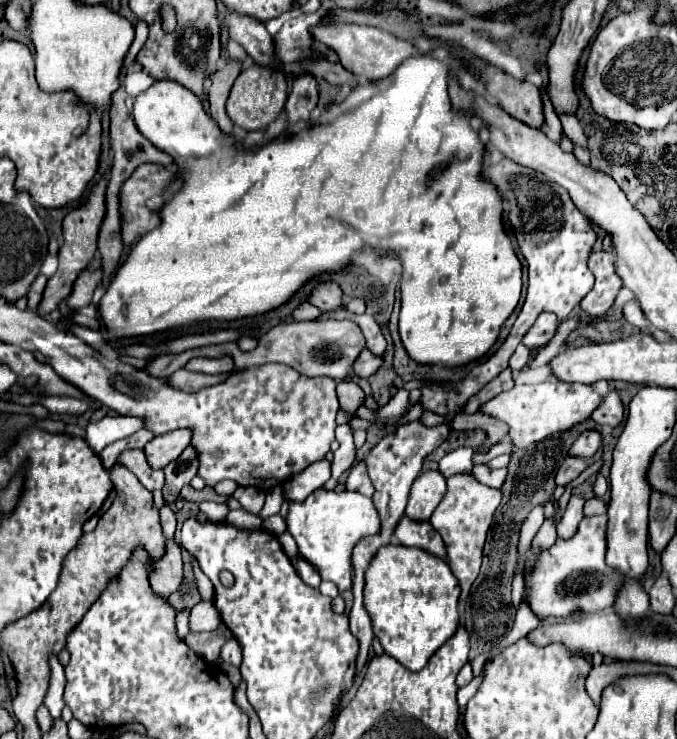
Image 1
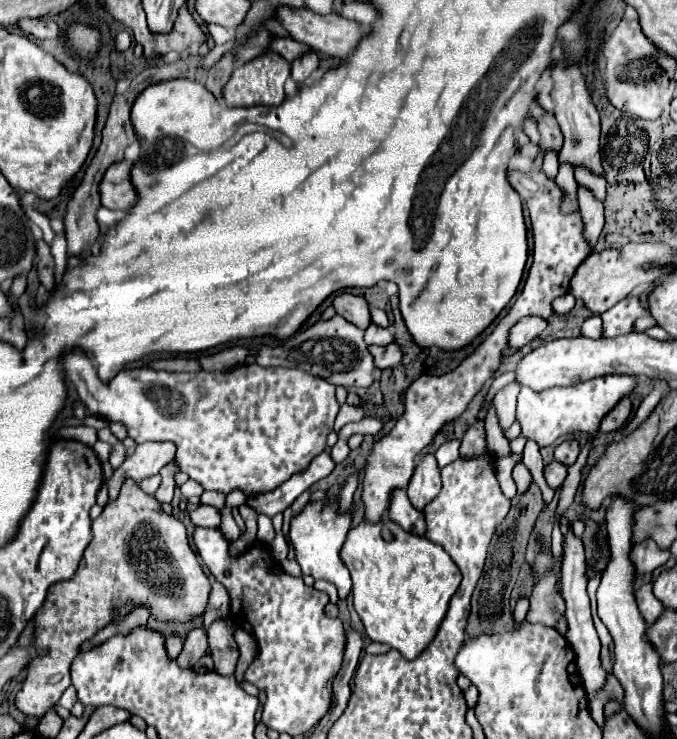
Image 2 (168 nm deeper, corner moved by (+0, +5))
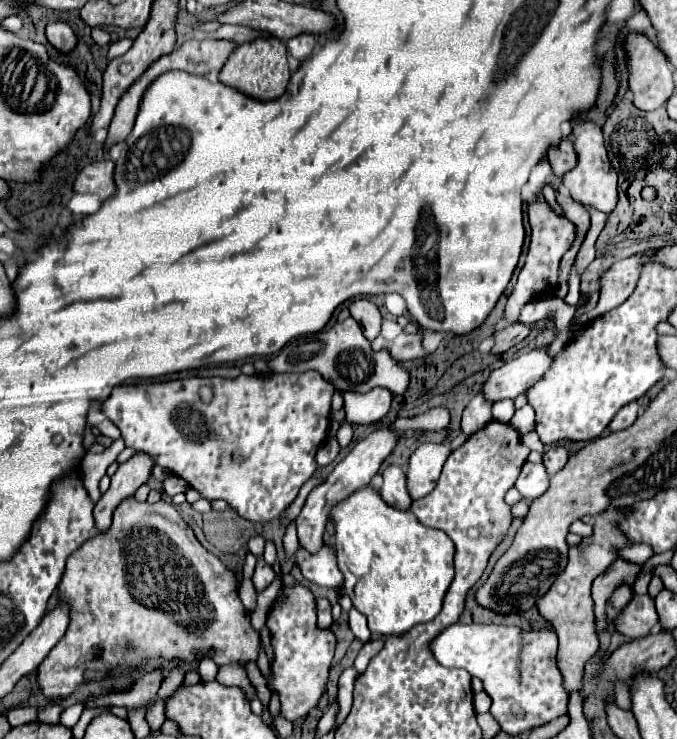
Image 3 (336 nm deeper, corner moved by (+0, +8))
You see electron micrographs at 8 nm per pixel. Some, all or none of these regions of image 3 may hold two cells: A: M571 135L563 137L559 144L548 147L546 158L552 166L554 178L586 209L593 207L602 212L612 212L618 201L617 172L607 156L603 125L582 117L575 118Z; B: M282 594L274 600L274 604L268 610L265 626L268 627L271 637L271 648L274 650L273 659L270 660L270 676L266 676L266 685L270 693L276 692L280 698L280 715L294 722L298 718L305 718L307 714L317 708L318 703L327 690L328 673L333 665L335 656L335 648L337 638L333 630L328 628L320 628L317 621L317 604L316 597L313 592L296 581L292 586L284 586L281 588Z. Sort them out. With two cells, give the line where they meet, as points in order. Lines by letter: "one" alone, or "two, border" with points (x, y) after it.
A: two, border (572, 137), (576, 162), (559, 181)
B: one

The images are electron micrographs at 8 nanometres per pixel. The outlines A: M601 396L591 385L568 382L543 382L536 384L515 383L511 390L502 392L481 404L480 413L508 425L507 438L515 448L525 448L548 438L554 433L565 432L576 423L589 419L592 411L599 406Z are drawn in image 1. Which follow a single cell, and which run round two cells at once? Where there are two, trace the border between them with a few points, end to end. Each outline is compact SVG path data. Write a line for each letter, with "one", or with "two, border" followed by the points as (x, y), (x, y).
A: one

